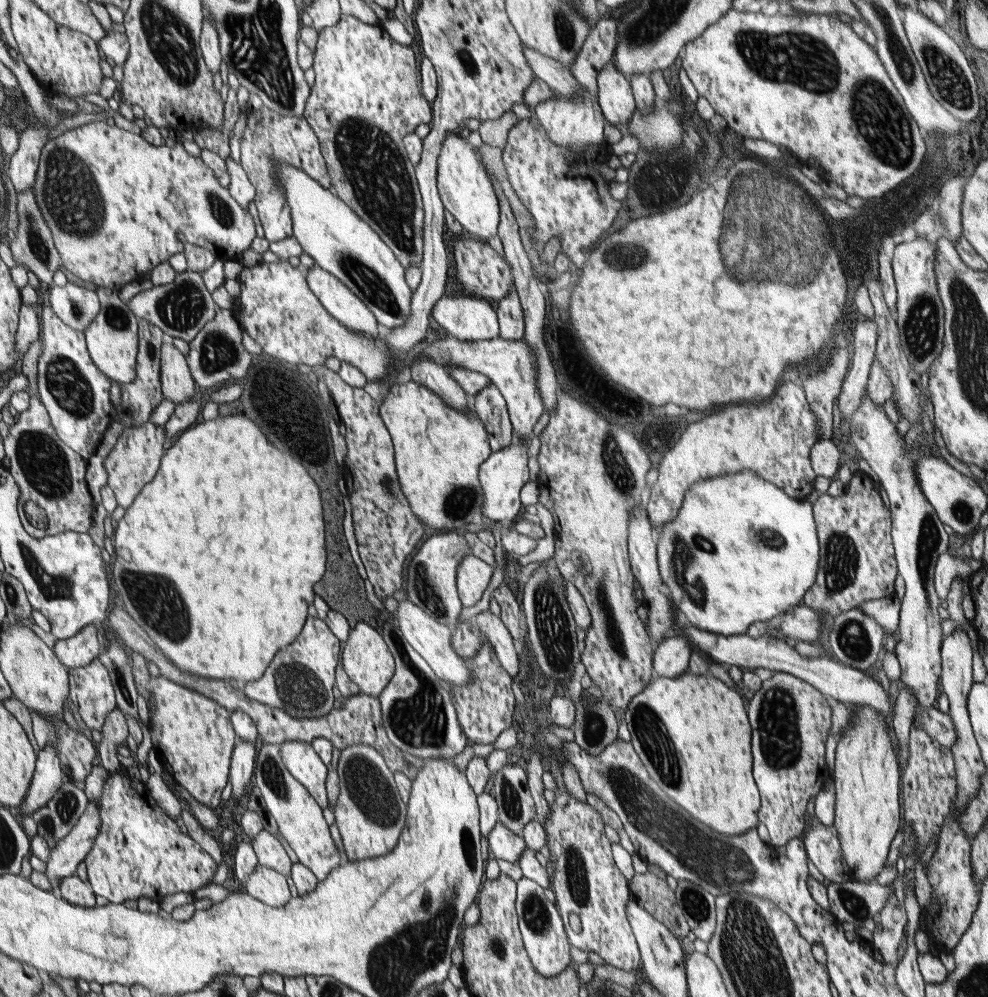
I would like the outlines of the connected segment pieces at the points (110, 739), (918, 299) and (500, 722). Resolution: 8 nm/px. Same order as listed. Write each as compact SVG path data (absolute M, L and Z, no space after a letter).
M115 708L113 712L109 712L109 716L103 724L103 738L99 738L95 742L95 750L97 750L97 756L99 756L99 766L103 766L103 770L107 770L107 774L113 774L113 772L119 770L115 750L119 746L123 746L125 738L129 738L129 728L127 728L125 714Z
M917 238L913 242L895 244L889 262L895 292L897 292L895 326L897 326L901 360L905 360L907 366L911 366L919 376L923 376L923 372L927 372L931 362L937 360L937 356L941 354L943 310L933 280L933 268L931 268L933 252L935 252L935 244L927 242L925 238Z
M481 632L481 646L473 656L463 658L465 668L469 672L469 678L465 684L449 684L449 700L455 708L455 718L461 726L461 732L467 738L467 744L479 744L487 746L493 744L495 738L503 728L511 726L511 716L513 716L513 694L511 694L511 682L513 678L505 672L501 666L495 648L491 646L489 638Z

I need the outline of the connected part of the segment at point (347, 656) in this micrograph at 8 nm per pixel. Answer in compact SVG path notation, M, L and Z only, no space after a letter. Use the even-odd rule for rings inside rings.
M357 622L355 628L351 628L347 640L343 642L343 646L341 646L341 666L343 666L345 674L349 676L349 680L353 684L357 684L359 694L369 696L369 698L377 698L381 694L381 690L389 684L389 680L395 672L393 654L389 654L381 636L363 622Z

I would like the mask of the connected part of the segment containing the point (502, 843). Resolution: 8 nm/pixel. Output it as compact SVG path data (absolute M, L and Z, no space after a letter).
M499 820L495 822L495 826L491 828L491 832L487 834L487 844L489 844L489 852L493 854L493 858L497 860L505 860L505 862L517 862L519 856L525 852L527 844L525 840L515 834L515 832L509 832Z

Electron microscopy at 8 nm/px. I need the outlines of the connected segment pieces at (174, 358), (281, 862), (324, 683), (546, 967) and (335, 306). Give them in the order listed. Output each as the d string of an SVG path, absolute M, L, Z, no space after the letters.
M161 340L161 388L165 398L169 398L175 406L193 396L195 380L191 380L191 370L187 370L189 364L185 364L185 360L187 358L183 358L177 348Z
M261 830L259 834L251 836L251 846L257 856L257 864L267 866L283 876L291 876L291 854L281 842L281 838L275 838L273 834Z
M309 616L293 644L281 648L273 656L273 660L265 668L265 674L259 680L247 682L243 686L245 698L257 700L271 708L281 708L283 712L299 720L313 720L329 714L335 700L331 688L335 684L335 664L339 658L337 640L339 638L333 636L333 632L323 620Z
M521 878L517 880L517 896L515 896L515 908L517 908L517 922L519 922L519 934L525 946L525 952L531 960L531 968L543 978L553 978L559 972L563 972L571 960L569 960L569 940L563 928L563 920L553 904L553 898L549 892L545 892L539 884Z
M313 266L305 270L305 282L317 296L317 302L321 302L329 314L345 324L347 330L361 332L371 338L377 336L377 318L369 312L365 302L361 302L361 298L357 298L357 294L353 294L343 282L337 282L333 274Z

